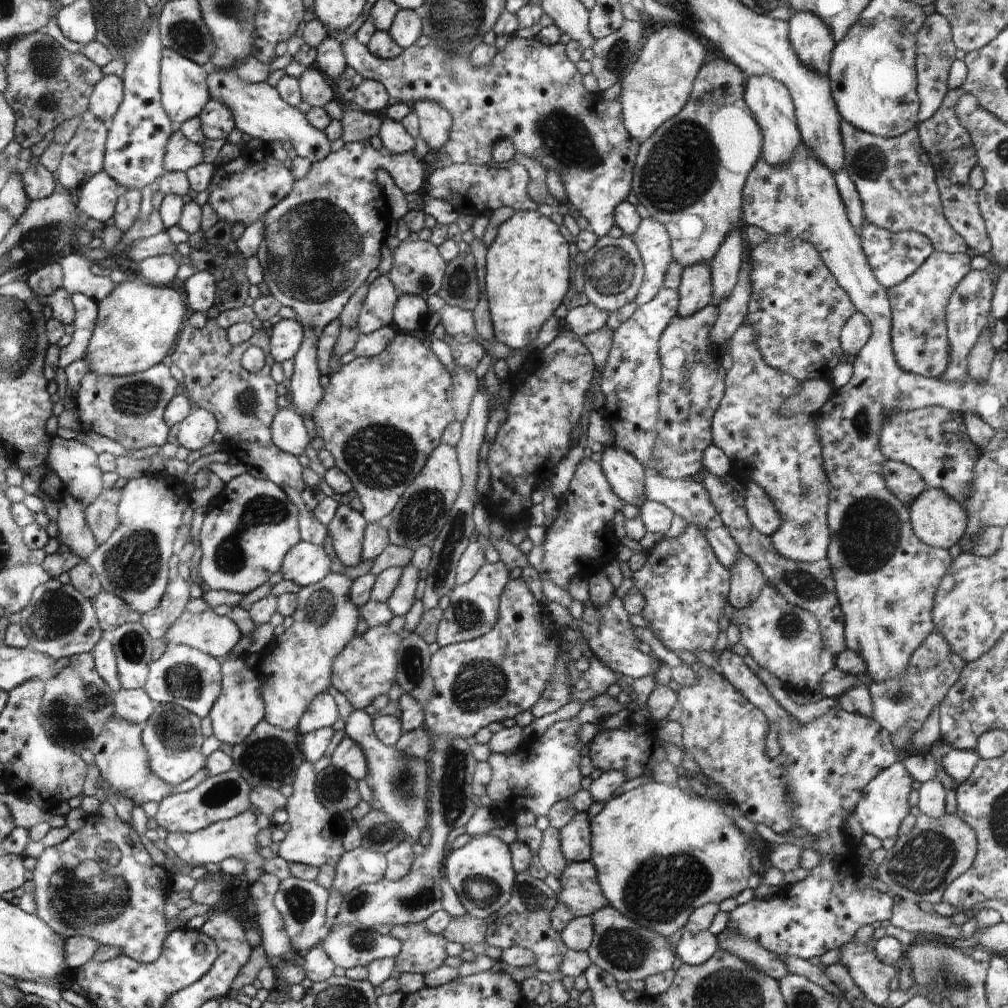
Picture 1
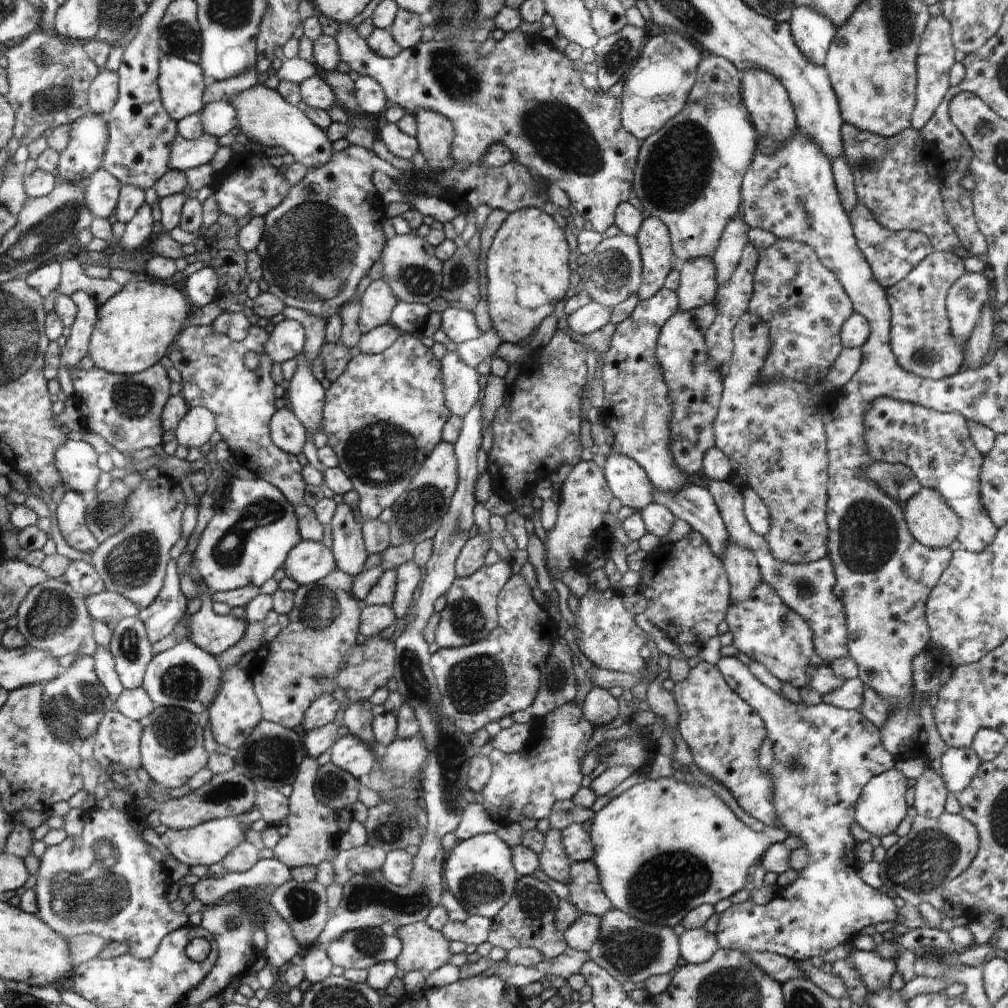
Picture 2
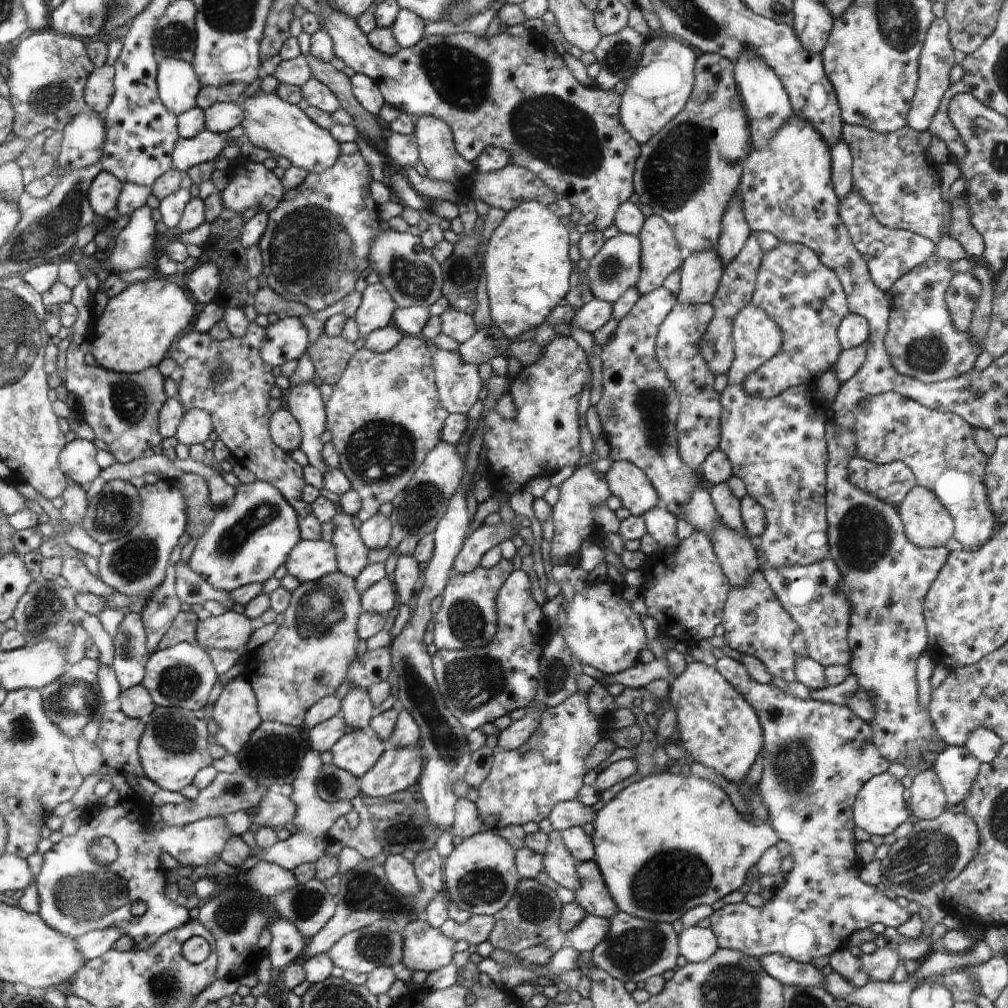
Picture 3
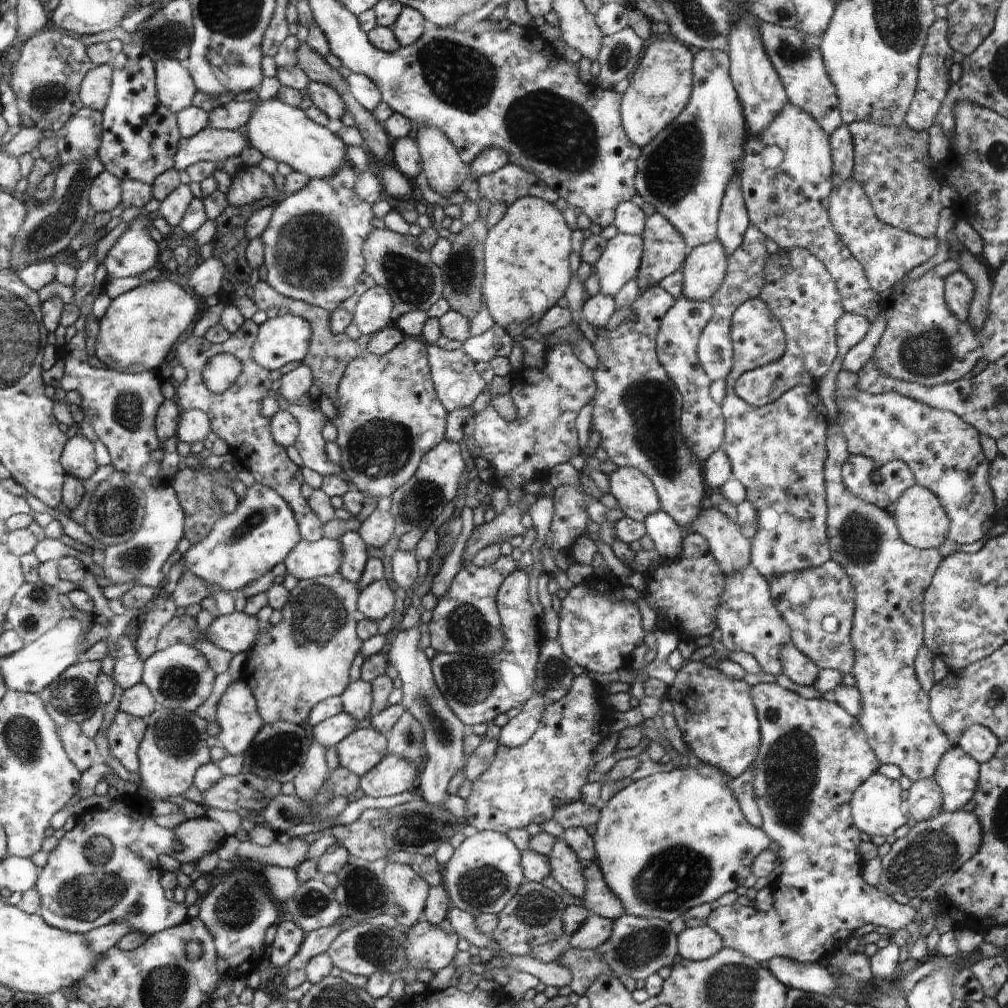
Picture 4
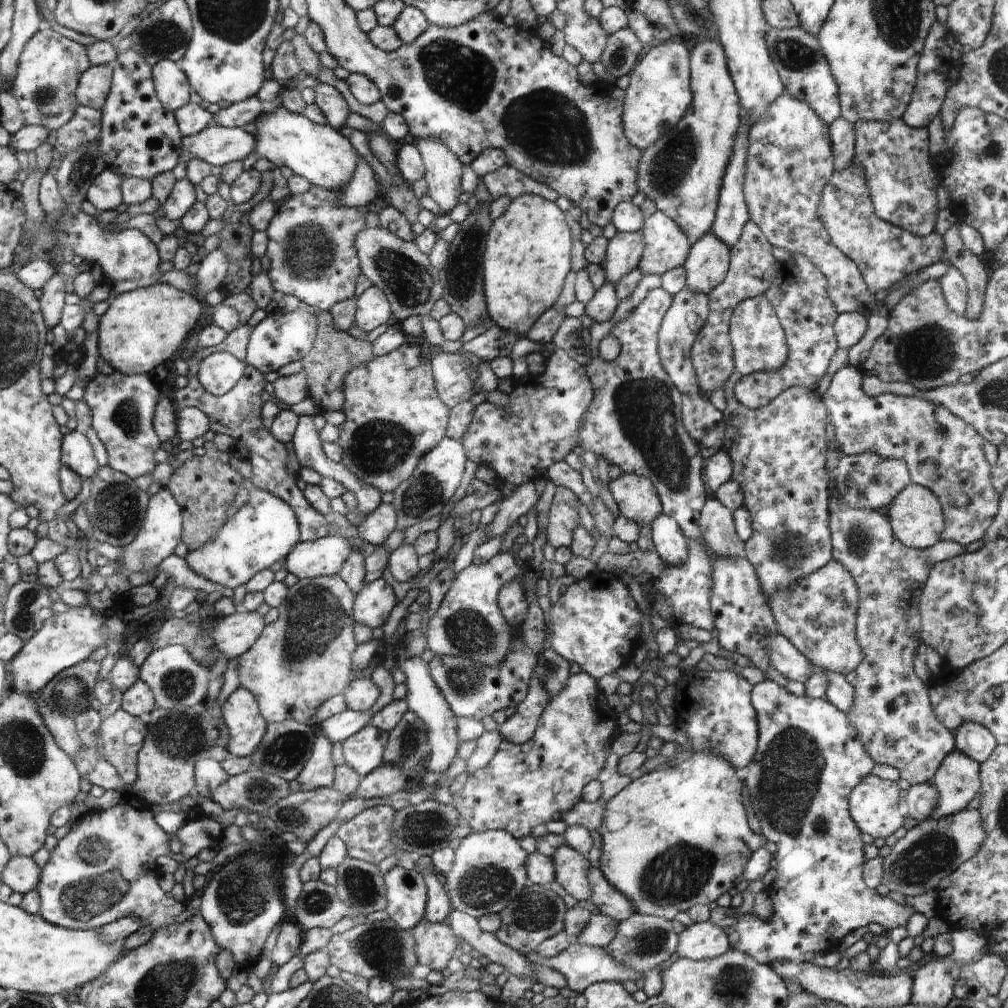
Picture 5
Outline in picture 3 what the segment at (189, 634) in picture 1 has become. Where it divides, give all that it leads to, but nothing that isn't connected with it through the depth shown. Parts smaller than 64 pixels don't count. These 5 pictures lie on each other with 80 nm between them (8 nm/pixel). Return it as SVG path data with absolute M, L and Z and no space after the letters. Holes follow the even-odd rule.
M236 611L225 614L210 615L197 622L196 644L204 649L240 649L245 648L253 633L250 619Z

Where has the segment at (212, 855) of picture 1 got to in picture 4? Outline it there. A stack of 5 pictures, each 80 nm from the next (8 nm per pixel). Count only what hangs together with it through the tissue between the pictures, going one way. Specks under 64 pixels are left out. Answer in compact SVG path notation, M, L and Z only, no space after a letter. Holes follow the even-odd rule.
M129 798L118 800L108 810L90 809L80 815L78 826L67 832L49 854L48 866L42 870L37 882L43 900L41 915L56 928L85 935L93 928L110 923L126 923L130 931L147 937L178 926L192 918L188 918L188 907L184 903L176 903L172 896L168 896L160 854L172 856L186 868L195 865L204 854L214 853L218 840L224 837L223 827L206 816L186 819L174 828L162 828L156 824L152 812L143 812Z

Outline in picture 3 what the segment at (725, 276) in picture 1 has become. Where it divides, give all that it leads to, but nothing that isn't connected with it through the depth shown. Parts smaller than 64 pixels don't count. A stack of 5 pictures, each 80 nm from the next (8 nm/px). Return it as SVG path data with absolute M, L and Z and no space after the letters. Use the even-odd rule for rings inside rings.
M732 197L727 205L727 211L722 217L722 230L715 251L719 254L724 268L743 250L751 236L751 227L746 224L743 212L742 197Z

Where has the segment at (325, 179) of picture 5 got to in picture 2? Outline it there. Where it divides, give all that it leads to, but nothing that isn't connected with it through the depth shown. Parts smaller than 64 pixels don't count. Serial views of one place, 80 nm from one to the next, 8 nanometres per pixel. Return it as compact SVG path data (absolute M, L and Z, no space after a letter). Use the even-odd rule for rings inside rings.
M258 83L228 101L237 112L237 127L250 141L260 142L266 146L282 146L294 156L295 160L307 168L319 167L330 162L334 154L331 140L327 133L318 128L307 113L292 105L274 89Z

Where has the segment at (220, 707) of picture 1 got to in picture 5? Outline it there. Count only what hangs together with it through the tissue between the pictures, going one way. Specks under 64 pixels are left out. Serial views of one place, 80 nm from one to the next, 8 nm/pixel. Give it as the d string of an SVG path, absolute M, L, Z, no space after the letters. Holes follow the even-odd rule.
M236 688L224 702L222 720L228 728L228 747L233 757L255 755L267 736L269 723L262 714L254 694L246 688Z

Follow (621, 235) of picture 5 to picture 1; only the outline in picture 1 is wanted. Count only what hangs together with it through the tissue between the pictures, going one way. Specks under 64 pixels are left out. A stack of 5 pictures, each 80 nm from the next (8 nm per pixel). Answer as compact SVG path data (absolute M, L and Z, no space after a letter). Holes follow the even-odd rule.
M609 235L600 237L598 242L585 252L584 258L584 294L591 305L611 313L638 298L646 268L641 252L632 237L628 235L621 238L612 238Z

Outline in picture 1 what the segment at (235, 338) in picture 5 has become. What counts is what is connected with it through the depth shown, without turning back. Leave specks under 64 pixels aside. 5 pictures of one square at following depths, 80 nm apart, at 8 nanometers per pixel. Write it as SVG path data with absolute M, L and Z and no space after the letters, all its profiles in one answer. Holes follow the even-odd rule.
M207 319L203 328L195 328L188 323L170 358L184 372L186 396L194 400L200 409L216 415L216 420L220 421L224 451L246 466L261 470L266 478L283 488L299 508L299 532L302 540L323 547L328 538L327 527L302 502L305 481L302 480L302 466L296 456L286 454L271 439L271 424L279 410L276 406L276 384L270 376L275 360L270 354L271 339L265 333L263 329L256 329L252 338L234 346L228 342L227 332L217 325L215 319ZM252 345L259 346L265 352L265 366L256 373L248 372L241 363L243 352Z

